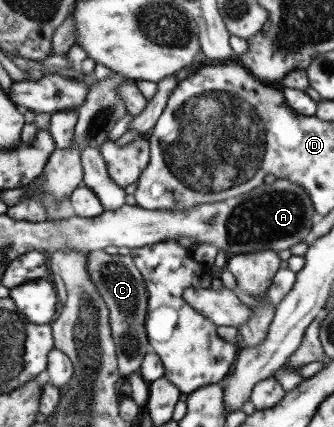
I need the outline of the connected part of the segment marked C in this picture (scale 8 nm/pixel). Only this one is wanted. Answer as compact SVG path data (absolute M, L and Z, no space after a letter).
M103 250L88 252L88 277L96 286L102 302L108 308L108 324L111 337L115 343L118 374L130 375L138 371L144 355L150 351L149 342L144 328L147 315L147 294L145 284L130 258L130 266L122 262L124 256L118 254L105 254Z

